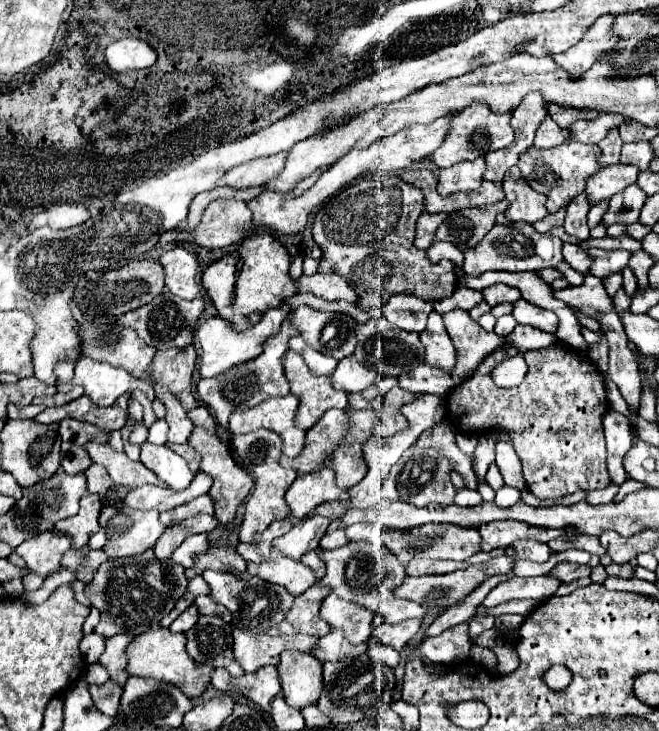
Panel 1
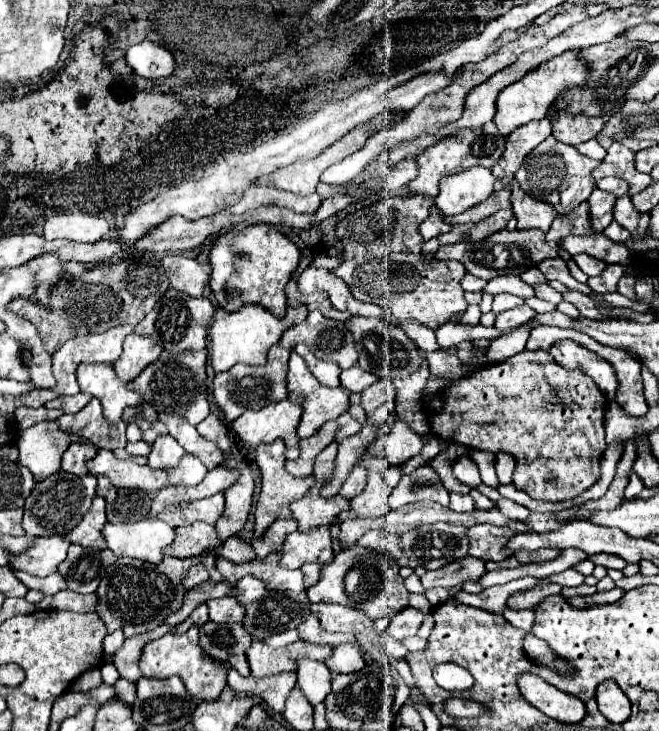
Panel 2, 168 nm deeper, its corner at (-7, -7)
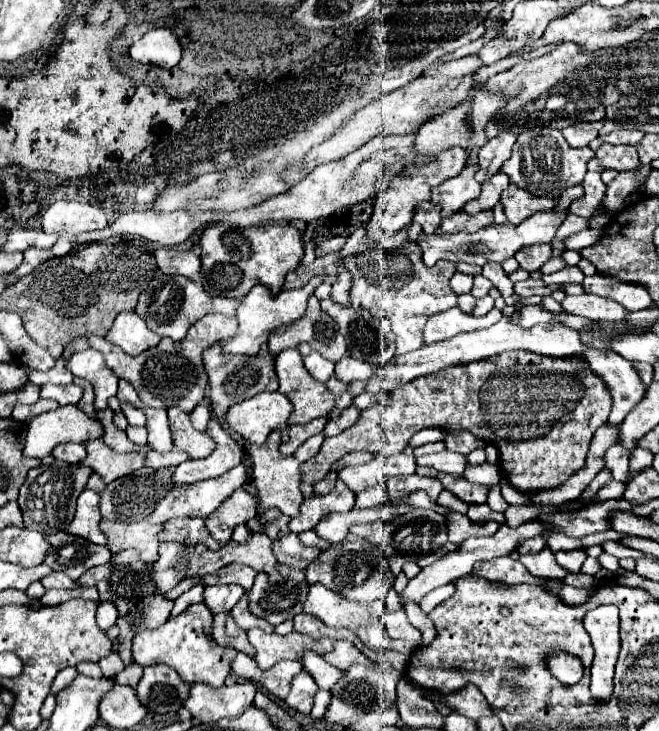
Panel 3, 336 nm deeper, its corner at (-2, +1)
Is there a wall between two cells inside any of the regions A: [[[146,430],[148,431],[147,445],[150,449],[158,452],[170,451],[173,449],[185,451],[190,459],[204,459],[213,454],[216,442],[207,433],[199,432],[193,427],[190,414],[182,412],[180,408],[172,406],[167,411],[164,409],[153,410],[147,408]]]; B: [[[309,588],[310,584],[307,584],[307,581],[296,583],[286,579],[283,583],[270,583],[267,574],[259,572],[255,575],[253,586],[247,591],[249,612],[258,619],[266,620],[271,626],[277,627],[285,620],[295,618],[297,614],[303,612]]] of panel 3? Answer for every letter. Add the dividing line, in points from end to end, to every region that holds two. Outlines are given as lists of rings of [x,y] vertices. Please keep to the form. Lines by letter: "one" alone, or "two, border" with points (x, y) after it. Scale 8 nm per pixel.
A: two, border (167, 411), (167, 420), (174, 448)
B: one

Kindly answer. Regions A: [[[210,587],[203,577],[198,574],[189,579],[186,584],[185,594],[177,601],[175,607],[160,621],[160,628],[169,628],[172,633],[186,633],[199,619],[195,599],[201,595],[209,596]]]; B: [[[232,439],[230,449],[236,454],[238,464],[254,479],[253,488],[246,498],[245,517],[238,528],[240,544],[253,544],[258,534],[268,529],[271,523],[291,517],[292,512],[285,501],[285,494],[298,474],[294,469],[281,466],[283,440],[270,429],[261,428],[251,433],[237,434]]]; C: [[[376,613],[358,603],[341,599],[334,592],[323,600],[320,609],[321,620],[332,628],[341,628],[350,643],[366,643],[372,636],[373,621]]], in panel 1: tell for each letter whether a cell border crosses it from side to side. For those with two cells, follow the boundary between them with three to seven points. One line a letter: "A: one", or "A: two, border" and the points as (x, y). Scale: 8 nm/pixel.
A: two, border (193, 605), (191, 604), (169, 627)
B: one
C: one

